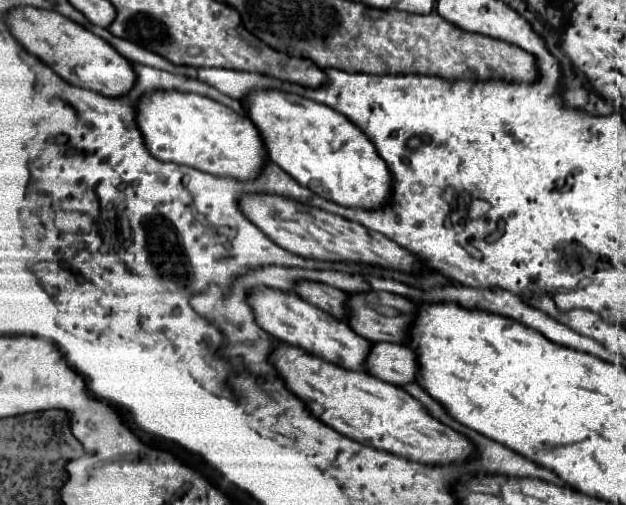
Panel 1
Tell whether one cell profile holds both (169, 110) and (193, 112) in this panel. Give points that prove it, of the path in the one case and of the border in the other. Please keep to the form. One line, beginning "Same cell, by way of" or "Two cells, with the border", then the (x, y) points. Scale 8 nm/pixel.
Same cell, by way of (181, 110)

